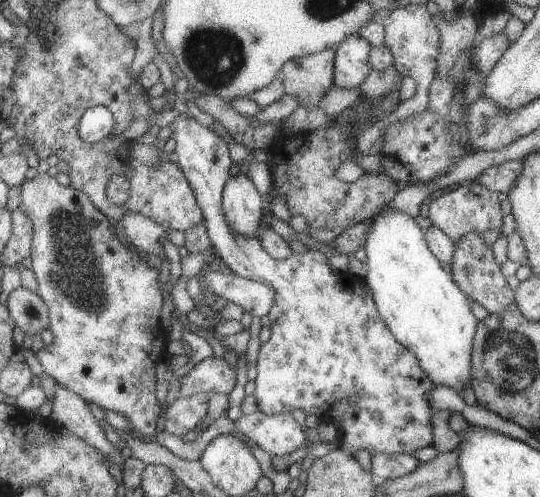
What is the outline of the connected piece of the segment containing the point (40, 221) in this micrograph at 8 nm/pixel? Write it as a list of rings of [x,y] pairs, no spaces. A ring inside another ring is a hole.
[[[38,173],[33,179],[23,183],[20,194],[19,206],[29,214],[34,228],[31,268],[36,274],[38,293],[48,305],[51,318],[49,330],[54,336],[53,343],[38,351],[38,358],[40,358],[44,370],[50,376],[54,376],[55,380],[58,380],[58,385],[70,387],[89,403],[93,402],[105,410],[120,412],[129,422],[130,430],[136,434],[136,437],[153,436],[157,432],[155,428],[156,418],[160,418],[160,414],[164,414],[164,410],[160,410],[160,407],[165,405],[164,402],[161,403],[156,400],[156,370],[160,370],[160,362],[168,361],[170,357],[165,350],[165,344],[169,341],[169,337],[164,334],[164,330],[159,324],[162,296],[157,281],[158,269],[149,266],[144,257],[136,251],[124,247],[122,240],[116,234],[116,228],[110,222],[109,216],[104,214],[95,205],[95,202],[89,196],[86,196],[84,191],[78,190],[75,186],[71,184],[64,186],[55,177],[49,176],[47,173]]]

